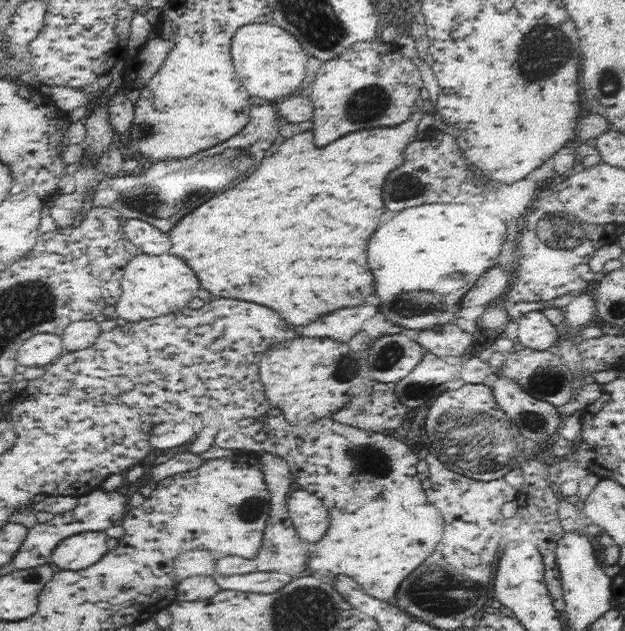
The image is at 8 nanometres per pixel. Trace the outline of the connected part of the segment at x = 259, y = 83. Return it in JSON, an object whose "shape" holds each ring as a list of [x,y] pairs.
{"shape":[[[248,24],[232,38],[232,62],[252,96],[274,100],[298,88],[306,76],[306,54],[300,42],[276,24]]]}

